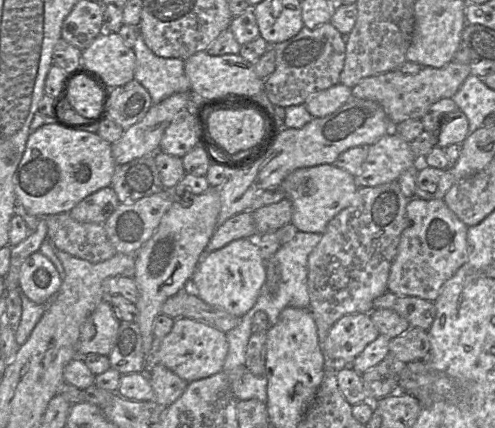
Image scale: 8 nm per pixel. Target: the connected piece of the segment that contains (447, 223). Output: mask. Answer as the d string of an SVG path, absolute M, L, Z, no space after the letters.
M414 197L406 207L408 224L388 277L387 290L397 296L416 296L434 302L444 283L468 260L468 226L448 208L443 199Z

